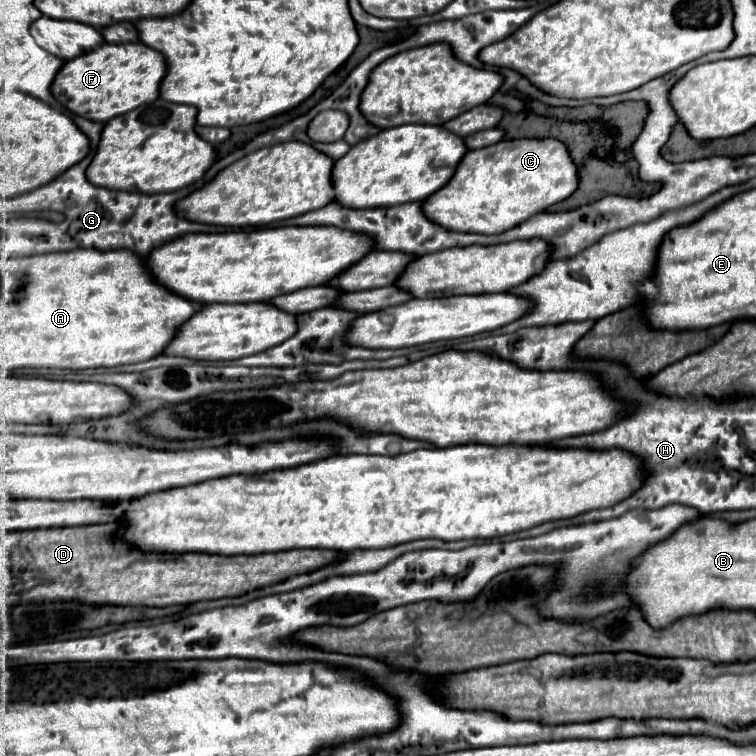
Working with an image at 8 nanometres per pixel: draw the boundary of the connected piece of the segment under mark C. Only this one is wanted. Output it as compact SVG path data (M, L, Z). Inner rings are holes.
M517 139L467 151L455 175L433 197L425 199L427 219L459 233L503 233L529 215L567 199L577 189L577 169L557 139Z

